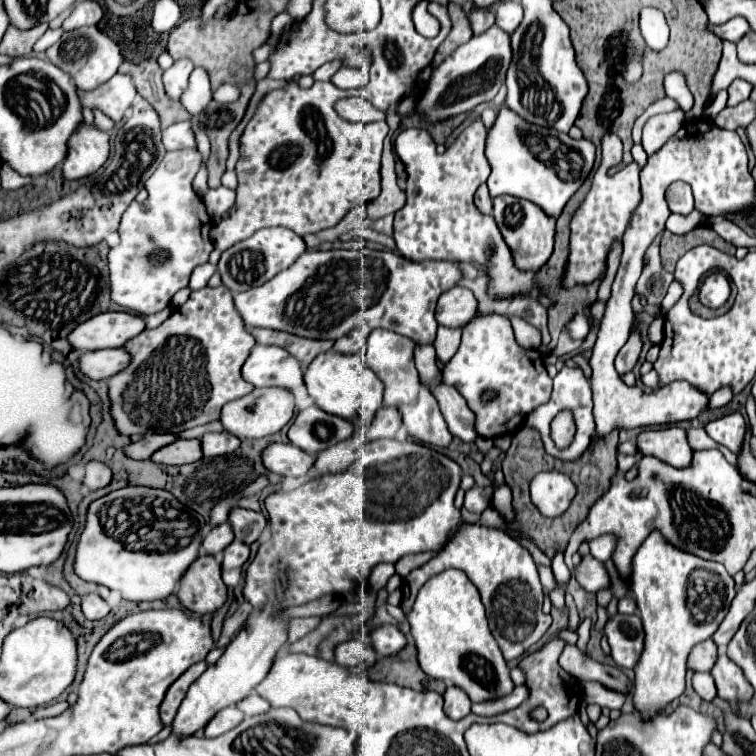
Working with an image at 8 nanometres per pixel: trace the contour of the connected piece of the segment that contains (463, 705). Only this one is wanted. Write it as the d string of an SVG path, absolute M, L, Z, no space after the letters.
M452 686L452 688L448 688L444 692L444 712L452 720L462 720L464 716L468 716L470 714L470 706L472 706L470 698L460 688Z

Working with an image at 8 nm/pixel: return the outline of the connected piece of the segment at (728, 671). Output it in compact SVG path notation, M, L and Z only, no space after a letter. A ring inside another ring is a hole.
M720 654L718 662L712 668L712 676L718 688L718 698L726 700L732 704L744 704L750 702L754 698L754 688L752 684L746 680L742 668L738 664L734 664L726 654Z

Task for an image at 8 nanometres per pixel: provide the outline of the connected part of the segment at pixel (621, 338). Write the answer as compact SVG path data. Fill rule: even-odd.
M622 260L620 270L616 274L616 280L612 284L612 296L606 304L604 318L600 322L598 338L594 344L594 354L590 358L592 364L592 392L594 392L594 420L596 420L596 432L594 438L604 438L612 430L634 430L644 426L658 426L658 424L672 424L680 420L692 420L700 414L700 410L706 408L708 396L698 392L694 386L678 380L670 382L654 392L644 392L640 388L626 386L620 378L620 374L614 368L614 358L618 350L626 344L628 334L634 324L634 312L630 306L630 300L634 296L636 280L642 272L642 260Z

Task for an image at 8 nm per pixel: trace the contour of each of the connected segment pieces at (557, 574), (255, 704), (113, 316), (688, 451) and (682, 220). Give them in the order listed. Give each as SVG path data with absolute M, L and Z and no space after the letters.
M562 554L554 556L554 560L552 560L552 572L554 572L554 578L556 578L558 584L568 584L568 582L570 582L572 572L566 568Z
M258 691L256 693L251 693L250 696L244 698L244 700L240 700L238 702L237 707L239 710L244 712L244 718L250 718L250 716L260 716L260 714L266 714L266 712L270 711L270 703L262 698Z
M104 312L78 324L78 328L70 334L70 344L80 352L122 348L144 328L146 322L142 316L128 312Z
M678 426L642 432L638 436L638 450L642 454L658 456L674 468L688 468L692 464L694 454L694 450L688 444L686 430Z
M696 209L686 216L672 213L666 221L665 228L673 234L684 235L702 224L702 222L705 223L707 219L706 216Z

